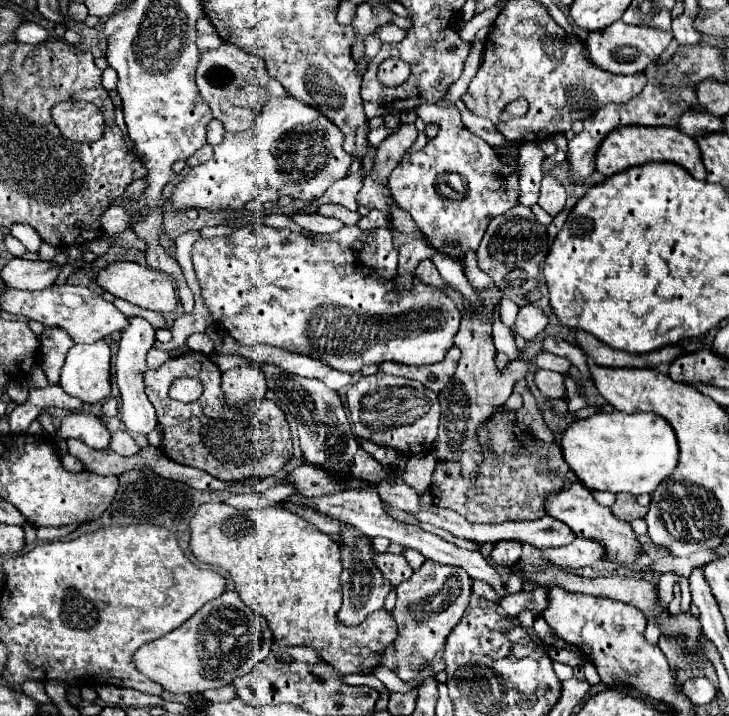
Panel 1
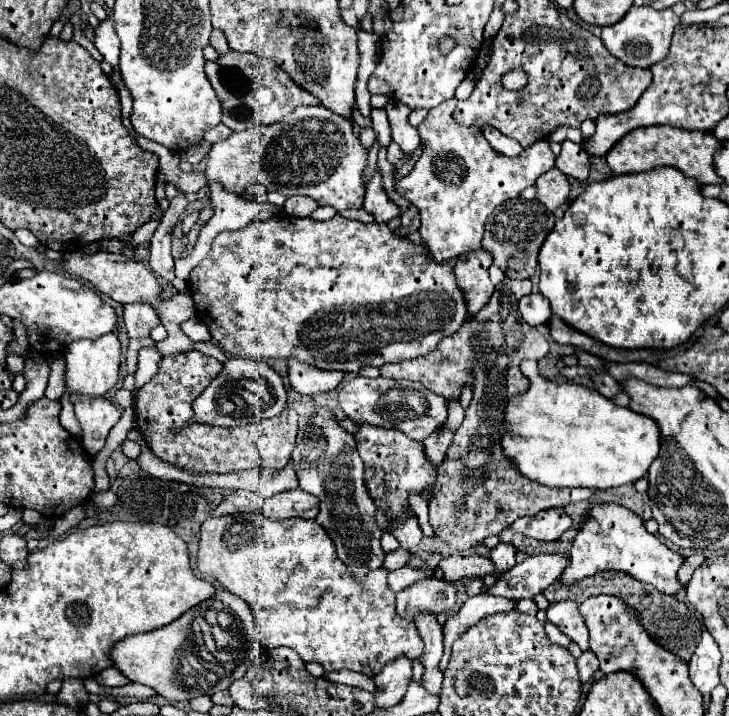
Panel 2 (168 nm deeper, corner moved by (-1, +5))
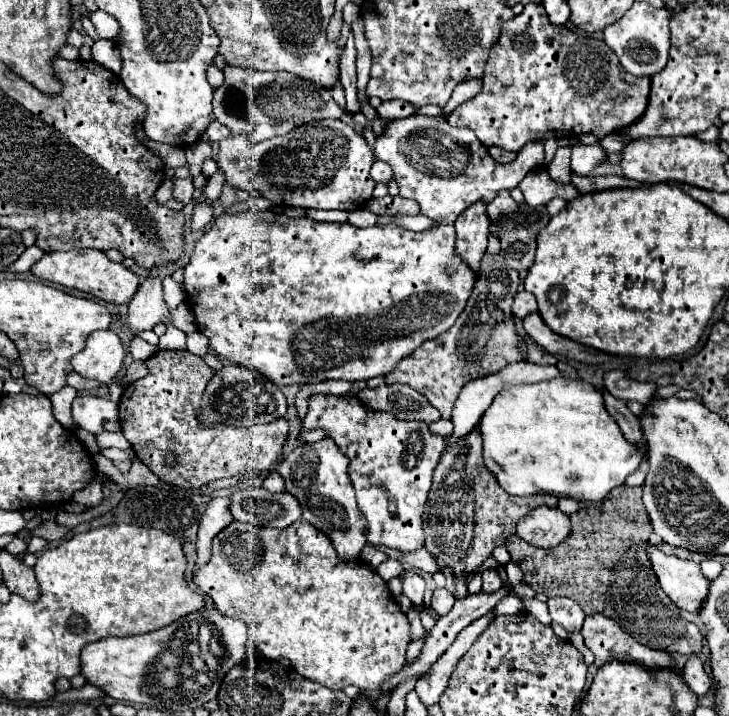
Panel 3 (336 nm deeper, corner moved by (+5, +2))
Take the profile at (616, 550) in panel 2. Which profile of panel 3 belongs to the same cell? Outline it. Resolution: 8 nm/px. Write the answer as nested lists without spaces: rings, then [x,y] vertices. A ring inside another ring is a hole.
[[[649,544],[649,556],[657,580],[661,588],[667,592],[667,596],[679,608],[691,614],[699,614],[709,594],[709,578],[703,576],[701,566],[691,560],[681,560],[677,556],[663,554],[653,544]]]

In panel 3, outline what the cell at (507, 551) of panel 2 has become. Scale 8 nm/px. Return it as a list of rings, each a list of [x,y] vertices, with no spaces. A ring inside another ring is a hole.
[[[483,570],[481,592],[491,594],[491,592],[497,592],[499,588],[501,588],[501,578],[497,578],[497,572],[495,570]]]

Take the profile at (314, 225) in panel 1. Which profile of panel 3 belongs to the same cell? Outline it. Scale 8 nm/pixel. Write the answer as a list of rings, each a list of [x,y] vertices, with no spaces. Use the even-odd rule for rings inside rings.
[[[307,210],[307,216],[315,220],[325,220],[325,222],[345,222],[347,220],[347,212],[343,210]]]

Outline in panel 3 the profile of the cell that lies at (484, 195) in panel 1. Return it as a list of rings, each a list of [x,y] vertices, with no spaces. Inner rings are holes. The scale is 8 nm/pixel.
[[[413,114],[403,120],[389,120],[383,126],[381,136],[375,138],[375,156],[393,168],[393,176],[399,186],[399,196],[417,200],[421,206],[421,214],[429,216],[439,226],[439,224],[453,224],[467,206],[471,206],[473,202],[477,202],[481,198],[491,202],[499,190],[517,188],[527,172],[543,166],[543,142],[529,142],[521,148],[515,162],[499,164],[489,156],[487,146],[483,142],[479,142],[479,138],[473,134],[473,130],[453,128],[453,126],[449,126],[447,118],[443,118],[443,116]]]

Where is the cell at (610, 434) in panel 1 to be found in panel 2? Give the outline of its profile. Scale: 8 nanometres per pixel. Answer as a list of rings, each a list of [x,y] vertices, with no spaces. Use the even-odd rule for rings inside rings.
[[[531,379],[531,385],[529,385],[529,391],[523,393],[523,395],[517,395],[517,399],[511,399],[507,409],[505,409],[505,421],[501,425],[501,435],[503,435],[503,451],[509,459],[515,461],[515,465],[519,467],[519,471],[537,481],[537,483],[543,483],[543,485],[549,485],[549,487],[595,487],[595,489],[611,489],[611,487],[621,487],[621,485],[627,485],[627,483],[635,483],[639,481],[641,477],[647,475],[651,463],[657,459],[659,451],[661,451],[661,431],[657,427],[657,423],[651,421],[651,417],[647,415],[641,415],[641,413],[635,413],[627,407],[619,407],[615,405],[613,401],[605,399],[603,395],[599,395],[597,391],[589,391],[581,385],[575,385],[575,383],[549,383],[545,379]]]

